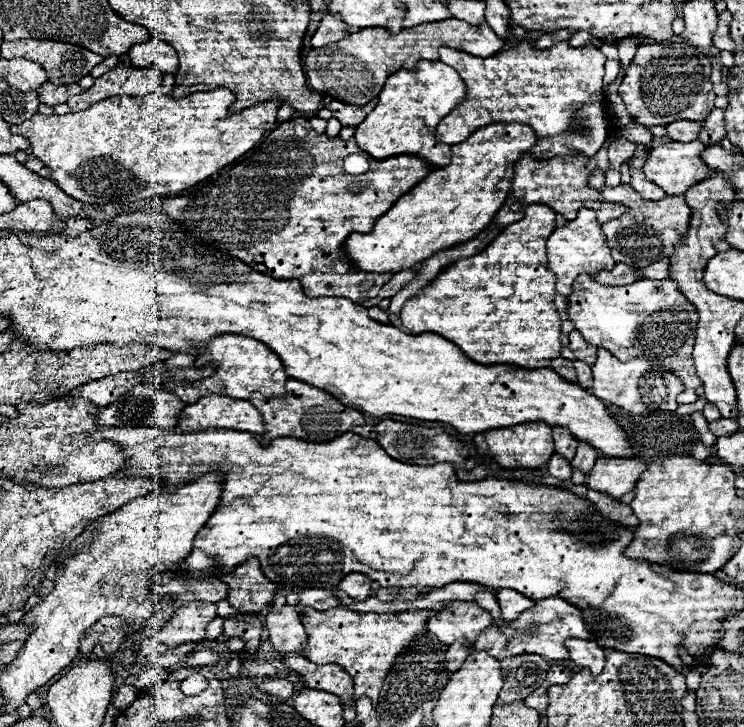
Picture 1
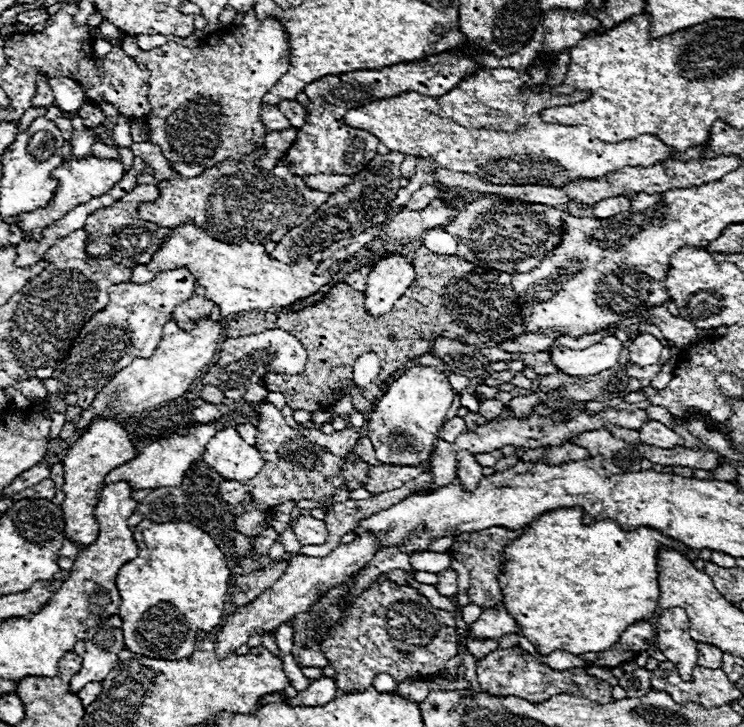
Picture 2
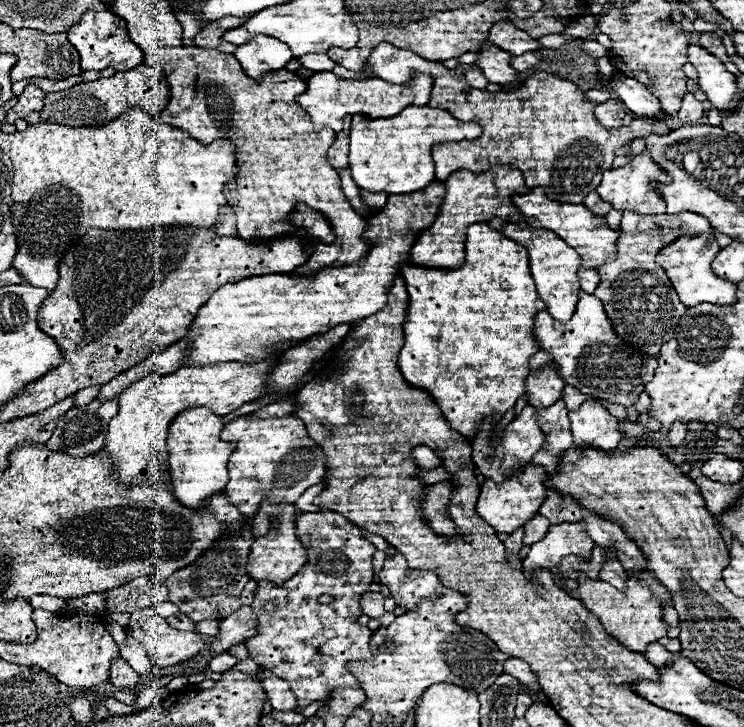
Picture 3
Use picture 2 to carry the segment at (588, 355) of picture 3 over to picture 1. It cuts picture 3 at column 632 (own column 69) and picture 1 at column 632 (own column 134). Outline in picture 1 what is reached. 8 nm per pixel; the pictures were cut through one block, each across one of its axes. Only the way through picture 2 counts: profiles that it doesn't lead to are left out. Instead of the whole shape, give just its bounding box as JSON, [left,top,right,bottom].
[568,274,702,388]

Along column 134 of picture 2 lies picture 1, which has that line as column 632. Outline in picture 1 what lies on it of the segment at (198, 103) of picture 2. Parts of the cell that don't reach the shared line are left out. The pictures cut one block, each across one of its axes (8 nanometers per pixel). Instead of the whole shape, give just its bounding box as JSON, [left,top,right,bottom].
[618,38,636,72]

